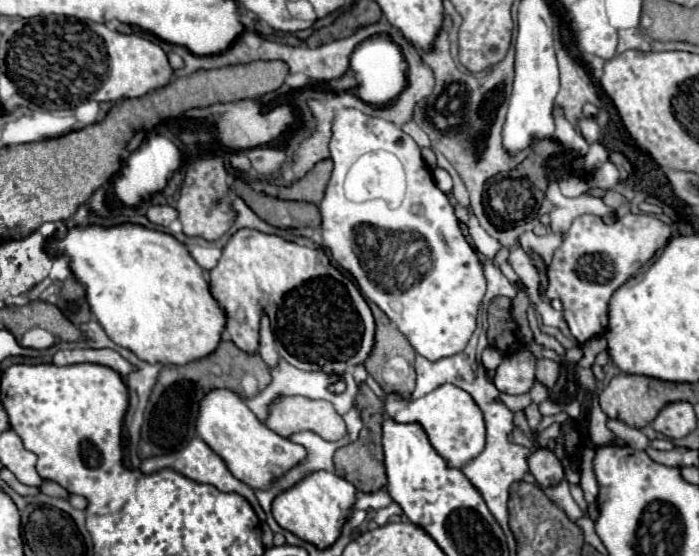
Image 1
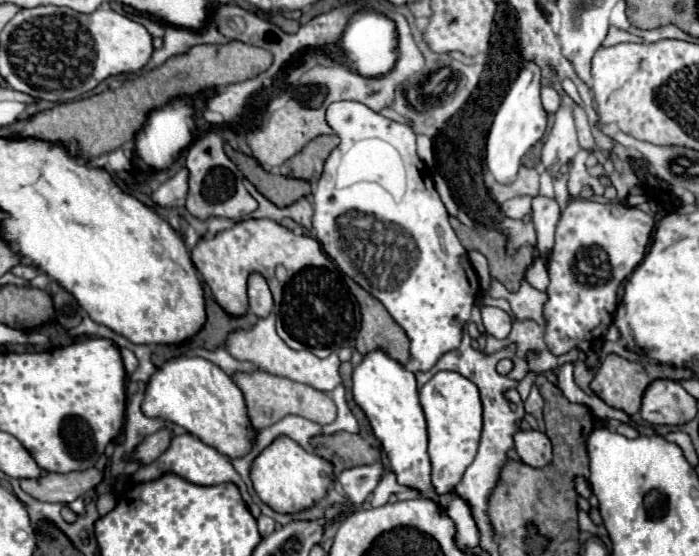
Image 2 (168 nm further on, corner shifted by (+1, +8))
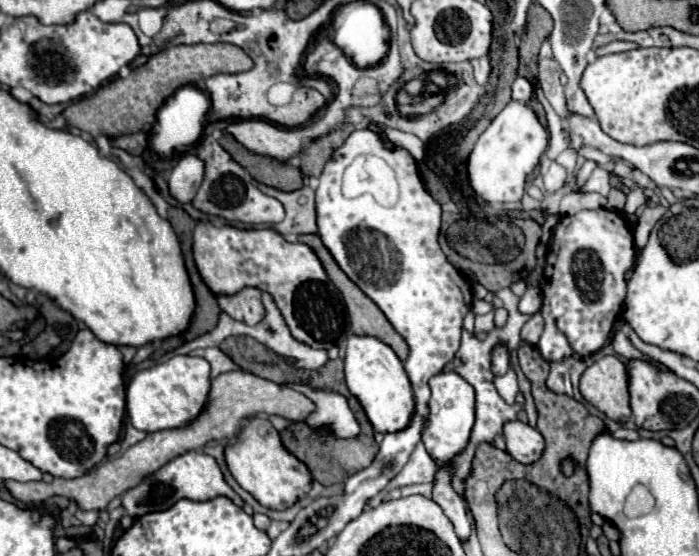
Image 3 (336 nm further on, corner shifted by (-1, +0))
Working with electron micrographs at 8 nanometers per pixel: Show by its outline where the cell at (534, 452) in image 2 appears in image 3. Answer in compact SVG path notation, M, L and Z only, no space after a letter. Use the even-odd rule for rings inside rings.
M519 420L505 422L503 438L505 438L507 452L517 462L523 462L523 464L531 464L531 462L539 460L539 456L545 448L543 436L535 428L531 428L529 424L523 424Z

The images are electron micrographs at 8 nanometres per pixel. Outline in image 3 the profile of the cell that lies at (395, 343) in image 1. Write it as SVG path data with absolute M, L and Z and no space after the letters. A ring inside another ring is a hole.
M301 234L301 236L299 236L299 242L307 244L307 246L317 254L317 258L321 260L321 264L323 264L329 280L331 280L331 282L335 284L335 288L339 288L339 292L343 294L343 300L345 300L345 306L347 306L347 312L349 312L349 320L351 320L353 332L359 334L359 336L369 334L369 336L375 336L375 338L383 340L387 346L391 346L391 348L395 350L395 354L397 354L401 360L405 360L407 354L409 354L409 348L407 348L405 340L395 332L395 328L393 328L391 322L383 316L383 312L379 312L379 308L375 308L375 302L373 302L373 300L367 300L367 296L363 296L363 292L359 292L359 286L357 286L357 284L351 284L351 280L347 280L347 276L343 276L343 270L335 264L333 256L331 256L331 254L327 252L327 248L323 246L319 234Z

